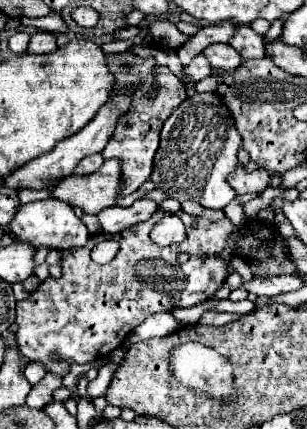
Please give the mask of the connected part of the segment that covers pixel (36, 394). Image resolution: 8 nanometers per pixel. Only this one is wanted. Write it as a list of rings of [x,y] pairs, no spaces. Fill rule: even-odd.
[[[45,374],[45,378],[31,388],[25,404],[31,408],[43,408],[51,402],[53,390],[57,388],[61,388],[61,378],[57,374]]]

